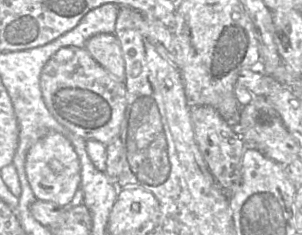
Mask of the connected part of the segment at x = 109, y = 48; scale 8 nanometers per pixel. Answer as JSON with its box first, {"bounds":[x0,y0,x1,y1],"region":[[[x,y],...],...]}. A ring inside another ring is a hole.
{"bounds":[85,34,125,81],"region":[[[96,34],[85,44],[86,51],[112,77],[125,81],[125,63],[117,37],[113,34]]]}

